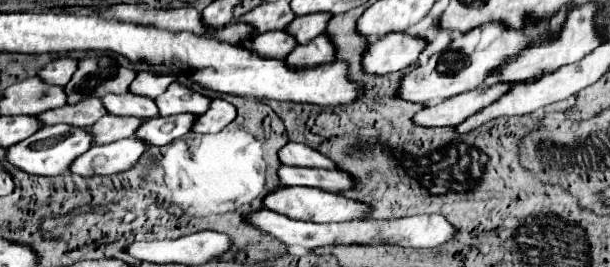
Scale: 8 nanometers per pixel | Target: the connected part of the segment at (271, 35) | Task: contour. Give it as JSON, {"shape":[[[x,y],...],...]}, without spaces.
{"shape":[[[265,31],[253,39],[253,51],[261,57],[271,57],[271,59],[285,59],[297,41],[289,31]]]}

